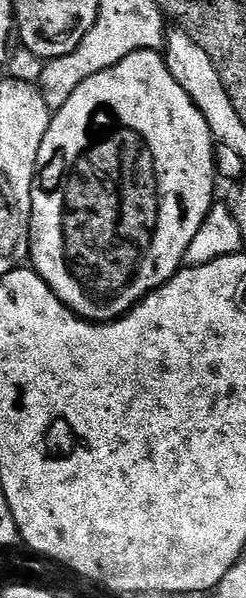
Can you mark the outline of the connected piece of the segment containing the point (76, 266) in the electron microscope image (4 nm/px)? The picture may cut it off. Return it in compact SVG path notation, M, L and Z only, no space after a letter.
M160 51L130 53L130 57L118 61L118 65L102 69L102 73L94 73L94 77L86 77L86 81L74 89L70 101L66 101L62 109L54 112L50 129L46 129L46 137L42 137L42 149L38 149L30 196L32 215L30 211L26 219L26 249L28 245L28 251L32 254L31 270L40 274L58 301L66 304L79 319L87 319L89 323L113 323L143 303L147 295L169 283L176 272L184 267L186 249L190 249L190 241L194 241L198 229L202 229L202 221L206 221L206 213L210 213L212 208L216 183L218 176L214 161L214 140L206 125L206 117L202 117L194 101L186 97L186 89L174 81Z

